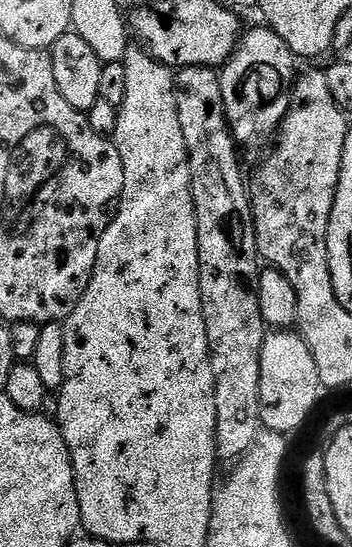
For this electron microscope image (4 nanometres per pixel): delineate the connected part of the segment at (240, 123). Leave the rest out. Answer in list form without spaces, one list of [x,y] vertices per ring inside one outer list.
[[[262,27],[250,33],[248,30],[242,36],[237,50],[230,55],[219,73],[229,130],[233,132],[238,146],[257,149],[260,145],[268,146],[276,138],[289,110],[289,96],[295,80],[293,64],[293,52],[287,43],[283,43],[283,39],[279,39],[274,29]]]

